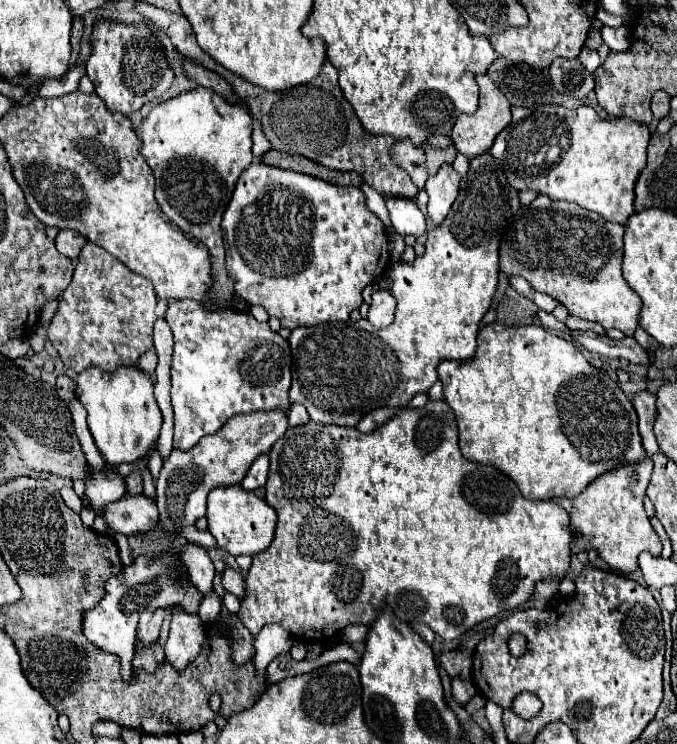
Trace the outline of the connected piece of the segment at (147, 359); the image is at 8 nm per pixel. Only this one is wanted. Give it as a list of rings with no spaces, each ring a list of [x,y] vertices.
[[[150,347],[144,355],[142,355],[142,359],[140,359],[140,363],[138,363],[138,367],[142,369],[142,371],[146,371],[146,373],[150,373],[150,375],[154,375],[154,369],[156,369],[156,363],[158,363],[158,359],[156,359],[156,349],[154,347]]]

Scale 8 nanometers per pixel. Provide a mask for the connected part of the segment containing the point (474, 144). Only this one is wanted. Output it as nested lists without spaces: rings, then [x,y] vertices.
[[[476,75],[476,83],[480,85],[480,99],[478,99],[478,109],[474,115],[462,115],[458,117],[458,121],[452,127],[452,141],[456,145],[456,149],[472,159],[484,151],[488,151],[496,139],[496,135],[510,123],[512,113],[510,113],[510,103],[506,103],[506,97],[502,95],[502,91],[498,91],[498,87],[492,83],[492,79],[488,75]]]

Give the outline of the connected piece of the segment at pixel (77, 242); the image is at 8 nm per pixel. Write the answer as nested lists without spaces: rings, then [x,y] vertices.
[[[60,229],[58,235],[56,235],[56,239],[54,239],[54,243],[56,243],[56,249],[58,249],[62,255],[66,255],[66,257],[70,257],[70,259],[76,259],[76,257],[80,255],[80,249],[82,249],[82,245],[86,243],[86,239],[84,239],[82,235],[78,235],[76,231]]]

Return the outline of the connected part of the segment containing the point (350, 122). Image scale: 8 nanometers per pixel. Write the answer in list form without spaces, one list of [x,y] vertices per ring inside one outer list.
[[[136,3],[136,9],[142,17],[148,19],[148,23],[164,29],[184,57],[210,71],[216,71],[232,85],[234,93],[238,95],[238,99],[242,99],[242,103],[246,103],[252,117],[262,123],[262,131],[274,149],[292,155],[300,153],[330,169],[356,171],[358,175],[364,177],[368,185],[372,185],[384,197],[406,197],[406,199],[416,197],[418,189],[414,187],[412,179],[390,157],[390,147],[396,143],[396,139],[392,135],[374,135],[362,127],[352,105],[346,101],[338,85],[338,73],[328,59],[324,61],[318,77],[314,77],[310,83],[296,85],[286,91],[266,91],[254,83],[246,83],[242,77],[222,69],[214,59],[210,59],[210,55],[206,55],[198,47],[194,31],[184,15],[164,11],[148,3]]]

